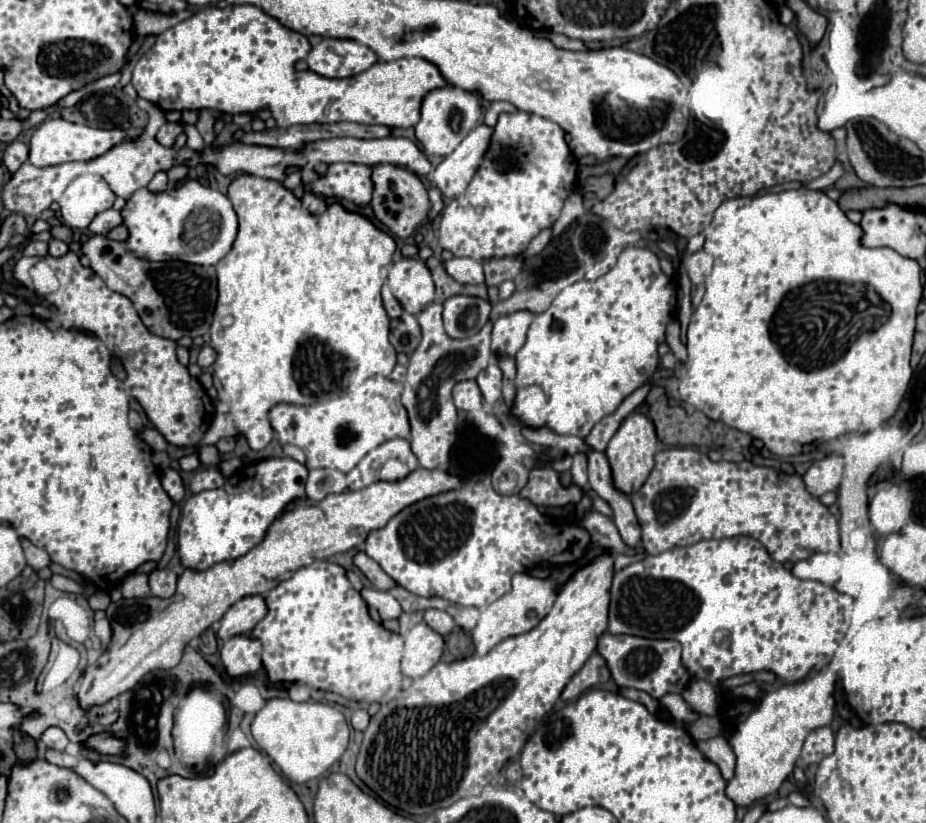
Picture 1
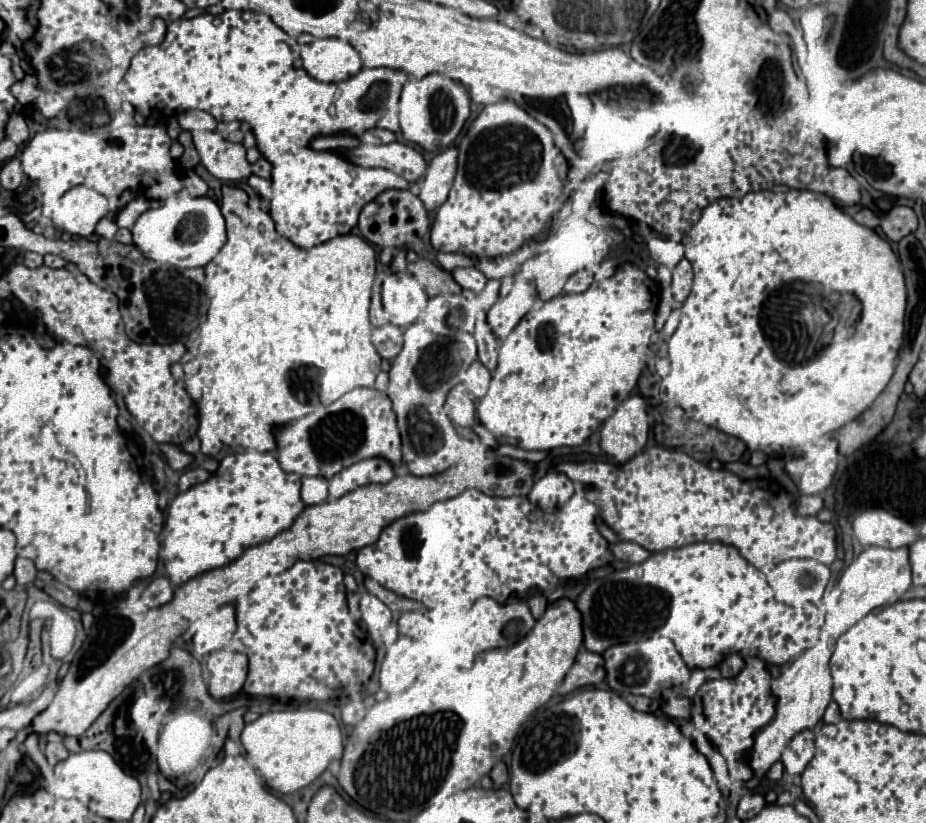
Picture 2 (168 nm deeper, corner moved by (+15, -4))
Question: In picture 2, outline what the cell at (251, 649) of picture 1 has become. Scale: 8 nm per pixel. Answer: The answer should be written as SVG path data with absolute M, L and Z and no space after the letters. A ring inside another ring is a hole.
M216 651L208 655L206 663L210 671L208 693L214 699L228 699L242 691L248 675L248 659L242 653Z

